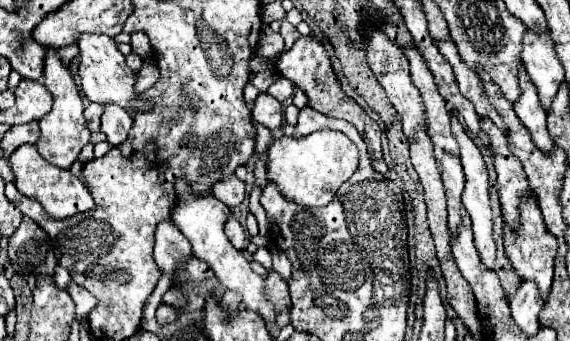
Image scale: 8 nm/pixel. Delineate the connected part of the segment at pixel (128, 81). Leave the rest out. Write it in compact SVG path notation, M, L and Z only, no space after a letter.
M80 34L78 38L78 48L80 48L80 66L78 66L78 74L80 74L80 82L82 82L82 90L86 94L86 98L90 102L114 102L122 108L136 108L136 110L150 110L152 104L146 104L142 100L134 100L138 94L134 92L134 80L136 74L128 70L122 52L118 50L114 38L106 36L106 34Z

